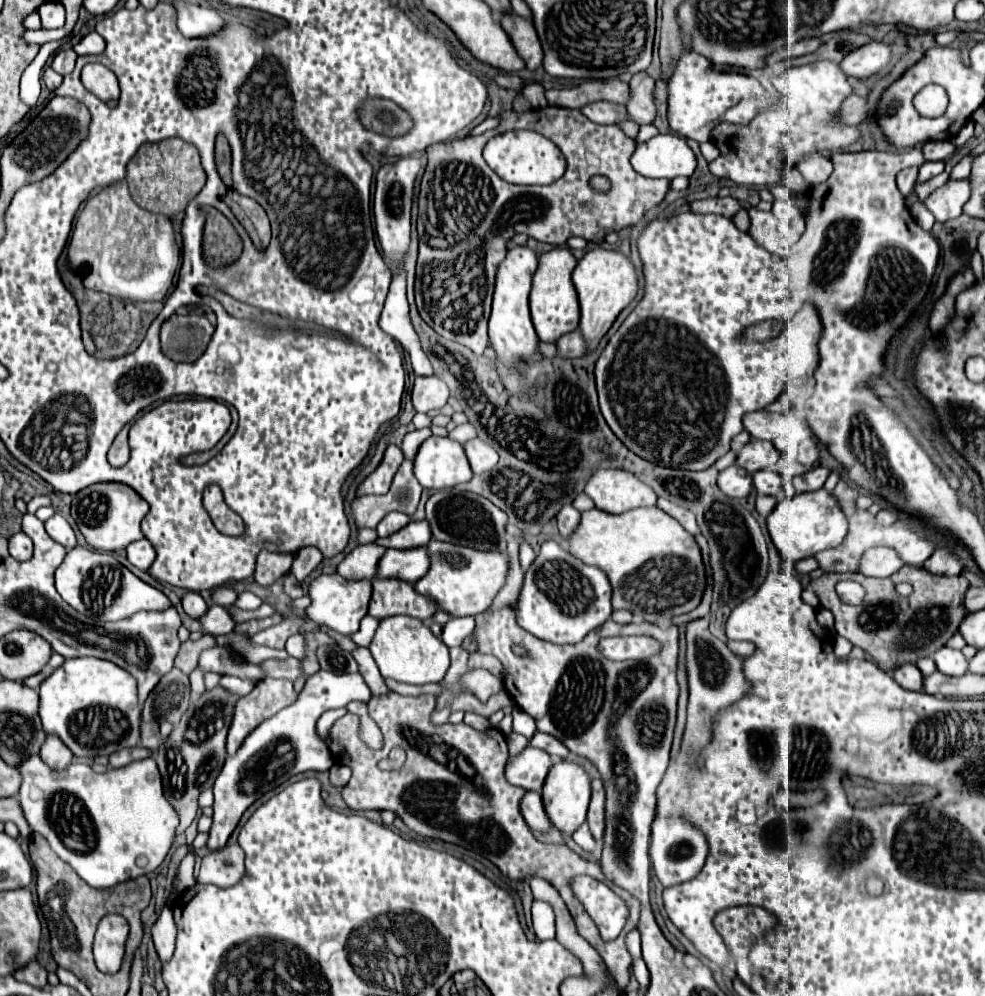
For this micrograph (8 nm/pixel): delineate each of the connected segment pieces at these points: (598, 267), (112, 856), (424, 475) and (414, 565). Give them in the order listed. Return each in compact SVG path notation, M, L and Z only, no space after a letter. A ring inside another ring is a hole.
M593 248L589 250L577 264L573 272L573 284L579 294L579 304L581 304L581 322L579 330L585 336L589 344L589 352L597 348L599 340L607 334L619 312L629 306L637 292L639 292L639 282L637 282L637 270L633 262L617 252L617 250L605 250L605 248Z
M35 754L19 762L17 770L23 778L19 802L29 826L41 836L45 836L51 850L63 862L67 862L89 886L103 890L117 886L119 882L127 882L137 876L149 874L167 856L173 844L179 818L163 796L161 776L153 758L137 760L127 764L125 768L115 768L107 770L105 774L97 774L87 764L71 764L63 772L57 772L43 764L43 760Z
M427 438L413 462L415 478L423 488L451 488L469 482L473 472L469 468L465 450L451 438Z
M427 546L411 550L387 550L379 560L379 578L399 578L415 584L429 570Z

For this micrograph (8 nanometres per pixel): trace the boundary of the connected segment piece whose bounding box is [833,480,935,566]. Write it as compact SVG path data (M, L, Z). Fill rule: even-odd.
M839 480L839 484L835 486L833 494L835 494L835 498L841 502L841 506L843 506L845 514L847 514L847 518L849 518L849 534L847 534L847 540L843 542L843 546L839 546L839 550L841 550L841 552L837 552L835 562L837 562L837 560L841 560L843 556L847 556L847 558L845 558L845 562L851 562L851 560L855 560L855 562L857 562L857 560L861 558L861 554L863 554L865 550L873 548L873 546L887 546L887 548L895 548L895 550L901 554L903 562L905 562L905 564L909 564L909 566L923 566L923 562L933 554L933 550L935 550L935 542L927 540L925 536L921 536L919 532L915 532L913 528L909 528L909 524L907 524L905 520L899 520L899 522L895 522L893 526L881 526L881 524L877 524L875 514L871 514L869 510L859 508L859 506L855 504L855 502L857 502L859 492L857 492L849 482Z

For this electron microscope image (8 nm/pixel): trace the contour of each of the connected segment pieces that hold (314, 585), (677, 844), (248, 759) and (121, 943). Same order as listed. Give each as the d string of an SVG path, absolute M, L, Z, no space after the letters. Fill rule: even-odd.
M321 574L309 584L309 596L311 606L307 608L307 618L311 618L317 624L327 624L329 628L349 636L359 630L361 618L367 614L369 598L371 598L371 580L345 580L339 574Z
M681 816L655 818L653 830L651 830L649 856L653 862L653 870L665 888L695 878L705 866L707 854L709 854L707 840L697 826L691 826L691 822L685 822L685 818Z
M319 670L317 674L309 676L305 682L299 698L277 712L273 718L261 722L239 746L233 756L227 756L221 774L215 780L215 804L213 804L213 826L209 830L207 850L219 850L227 844L227 838L235 830L241 820L241 814L265 792L273 790L275 786L287 782L291 776L307 772L307 770L329 770L333 766L331 752L327 744L317 736L315 724L325 710L331 708L345 708L353 700L369 702L371 690L367 688L361 674L335 674L327 670Z
M109 914L107 918L99 922L95 944L93 944L93 954L95 954L97 968L101 972L113 974L121 968L127 934L129 934L129 926L121 916Z

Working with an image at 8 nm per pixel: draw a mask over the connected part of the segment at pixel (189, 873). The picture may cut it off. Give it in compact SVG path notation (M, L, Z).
M187 854L179 866L179 890L187 890L189 886L195 884L193 866L195 866L195 854Z

